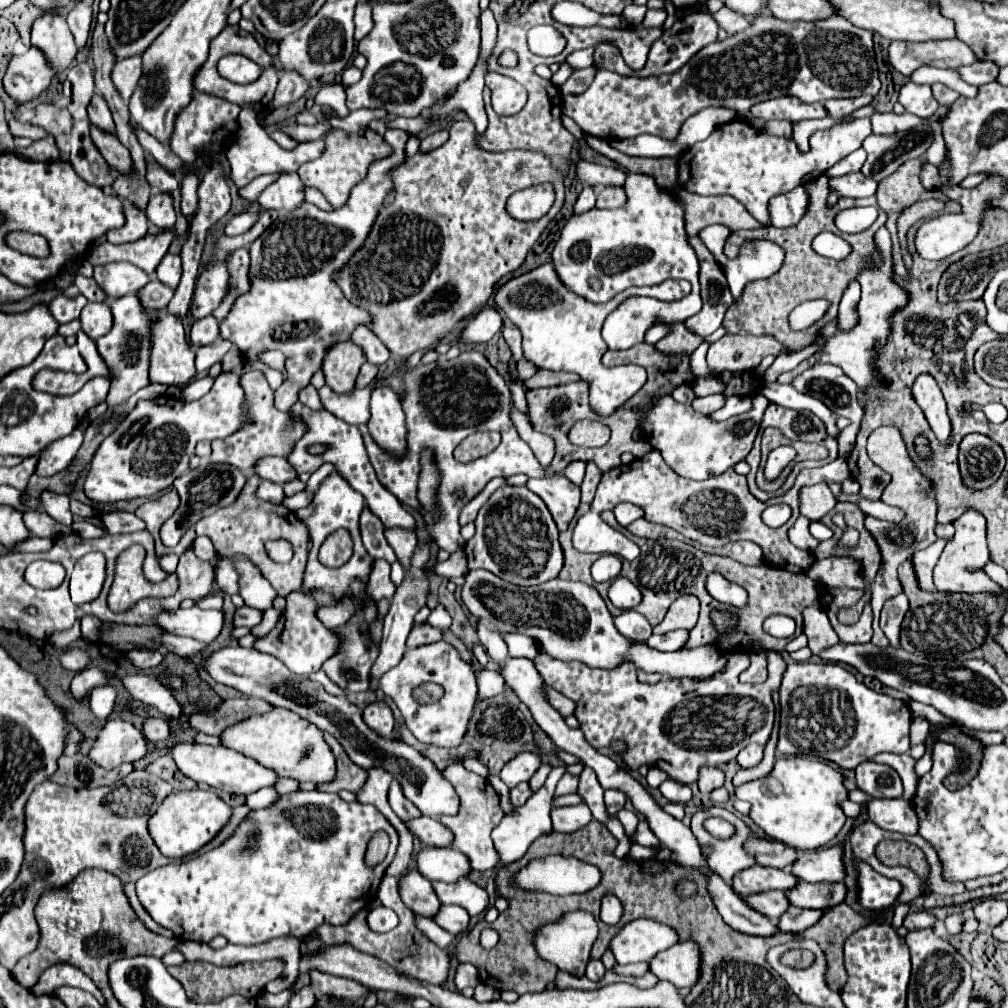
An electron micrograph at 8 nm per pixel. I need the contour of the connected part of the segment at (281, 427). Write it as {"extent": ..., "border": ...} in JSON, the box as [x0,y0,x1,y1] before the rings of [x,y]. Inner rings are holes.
{"extent":[211,370,307,476],"border":[[[261,370],[245,372],[241,376],[239,384],[245,392],[245,406],[247,406],[247,414],[249,414],[249,424],[243,424],[237,432],[233,432],[227,438],[213,440],[213,444],[211,444],[213,446],[211,462],[235,464],[235,468],[241,468],[243,474],[251,476],[257,460],[261,460],[265,456],[287,458],[291,454],[291,450],[295,448],[297,440],[307,432],[307,424],[301,418],[293,416],[293,412],[281,412],[281,410],[275,408],[275,404],[273,404],[275,392],[267,384]]]}

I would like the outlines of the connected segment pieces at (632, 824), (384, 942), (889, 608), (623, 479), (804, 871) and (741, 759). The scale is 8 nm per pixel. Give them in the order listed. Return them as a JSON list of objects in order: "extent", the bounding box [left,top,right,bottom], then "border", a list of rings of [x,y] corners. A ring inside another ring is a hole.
[{"extent":[617,810,639,838],"border":[[[621,810],[621,812],[617,814],[617,820],[623,824],[627,838],[633,838],[633,834],[635,834],[635,828],[637,828],[637,822],[639,822],[639,820],[637,820],[637,816],[635,816],[635,812]]]},{"extent":[315,860,451,986],"border":[[[411,860],[411,864],[407,866],[405,872],[401,872],[399,876],[385,876],[381,880],[381,886],[379,886],[379,894],[377,898],[381,900],[381,904],[385,908],[391,908],[391,910],[397,910],[397,916],[399,916],[399,924],[397,928],[393,928],[391,932],[378,934],[370,930],[367,923],[364,923],[364,916],[360,916],[358,912],[351,920],[345,924],[339,926],[339,928],[331,928],[331,926],[323,926],[319,930],[315,930],[315,934],[319,936],[319,940],[323,944],[335,944],[335,940],[351,940],[351,944],[355,948],[359,948],[359,952],[365,952],[365,954],[371,954],[383,962],[387,962],[389,966],[393,966],[399,974],[407,976],[407,978],[415,978],[415,980],[421,980],[421,982],[429,982],[429,984],[437,984],[437,986],[443,986],[447,976],[449,976],[449,966],[451,966],[451,958],[449,958],[449,952],[439,948],[437,944],[433,944],[417,926],[415,926],[415,914],[401,902],[399,898],[399,882],[401,878],[411,872],[411,870],[417,870],[415,866],[415,860]]]},{"extent":[881,594,909,648],"border":[[[899,594],[891,600],[887,600],[881,610],[881,630],[885,632],[885,636],[889,638],[893,648],[899,648],[899,632],[901,632],[901,622],[903,622],[907,608],[909,608],[907,596]]]},{"extent":[591,450,851,574],"border":[[[651,450],[627,466],[617,466],[617,468],[611,468],[609,472],[605,472],[597,486],[597,494],[595,494],[595,500],[591,502],[591,508],[603,512],[603,510],[613,510],[619,502],[637,504],[639,508],[645,510],[645,520],[669,526],[669,528],[685,534],[687,538],[701,542],[703,546],[725,546],[727,542],[735,540],[735,528],[739,528],[739,532],[747,532],[747,538],[739,538],[739,540],[751,540],[757,546],[761,546],[765,564],[775,566],[775,568],[783,566],[785,570],[789,570],[793,574],[803,574],[813,566],[815,556],[811,552],[801,550],[795,544],[791,544],[791,540],[787,536],[787,530],[793,526],[793,522],[797,520],[797,514],[799,514],[799,492],[803,486],[843,482],[849,476],[851,474],[849,474],[847,462],[843,458],[837,458],[821,468],[801,470],[795,486],[789,492],[785,492],[779,498],[771,498],[769,502],[761,502],[749,492],[745,476],[737,474],[733,468],[715,478],[709,478],[705,482],[695,482],[695,480],[681,478],[675,470],[671,470],[665,464],[663,456],[657,450]],[[815,478],[821,478],[821,480],[815,480]],[[691,496],[693,496],[695,510],[687,508]],[[777,502],[789,504],[793,508],[793,516],[787,524],[773,530],[763,524],[761,512],[769,504],[777,504]],[[709,516],[713,516],[713,518],[709,518]]]},{"extent":[793,842,843,882],"border":[[[843,842],[831,848],[799,854],[797,862],[793,864],[793,874],[805,882],[843,882]]]},{"extent":[737,744,763,768],"border":[[[749,744],[747,748],[743,748],[737,756],[737,762],[741,768],[751,768],[751,766],[757,766],[763,758],[763,746],[759,744]]]}]

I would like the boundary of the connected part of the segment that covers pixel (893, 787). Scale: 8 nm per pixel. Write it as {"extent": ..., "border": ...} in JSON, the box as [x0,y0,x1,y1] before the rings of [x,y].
{"extent":[855,762,903,798],"border":[[[863,762],[855,768],[857,786],[873,798],[899,798],[903,794],[903,784],[899,774],[883,764]]]}

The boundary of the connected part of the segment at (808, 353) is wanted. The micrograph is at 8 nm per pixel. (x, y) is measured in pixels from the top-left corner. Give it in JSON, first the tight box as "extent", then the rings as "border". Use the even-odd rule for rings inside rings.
{"extent":[764,340,824,383],"border":[[[821,340],[814,343],[801,351],[782,354],[776,357],[773,364],[766,370],[764,379],[766,382],[774,383],[780,374],[794,369],[800,362],[813,356],[819,352],[824,345],[824,341]]]}

